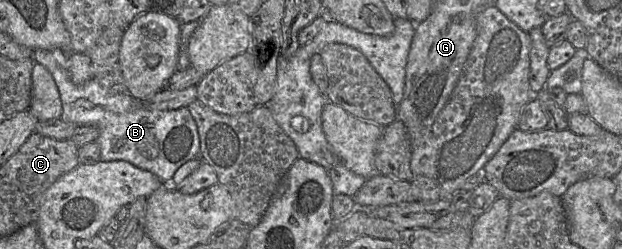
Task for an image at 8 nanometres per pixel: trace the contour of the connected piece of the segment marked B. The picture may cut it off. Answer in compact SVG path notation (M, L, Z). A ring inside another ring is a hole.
M62 49L33 50L35 63L41 64L52 75L61 98L63 112L60 119L77 126L96 127L99 131L97 143L101 149L101 161L126 161L134 166L155 174L165 184L170 185L176 171L186 162L200 157L200 137L197 124L187 107L175 110L153 110L130 93L116 93L92 78L83 85L74 84L67 70L69 53Z

